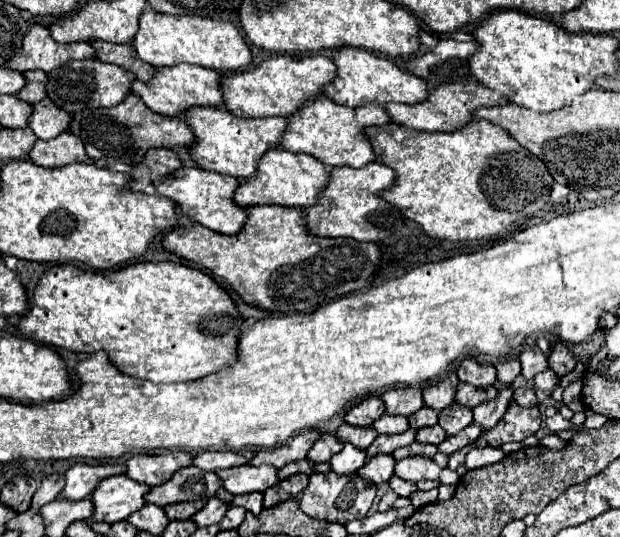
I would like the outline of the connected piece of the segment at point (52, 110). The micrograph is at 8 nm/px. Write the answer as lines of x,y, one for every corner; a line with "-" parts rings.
44,98
38,104
34,104
32,120
28,126
34,130
34,134
40,140
50,140
62,132
68,132
70,122
72,122
72,114
58,108
50,98

